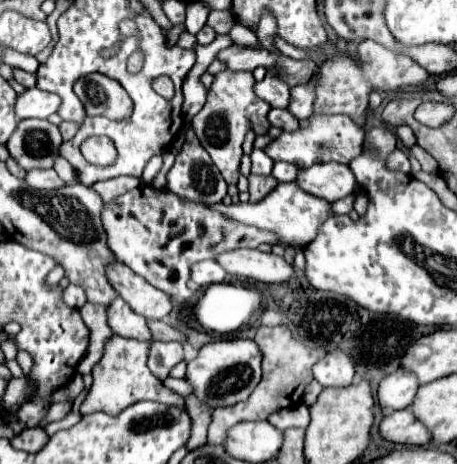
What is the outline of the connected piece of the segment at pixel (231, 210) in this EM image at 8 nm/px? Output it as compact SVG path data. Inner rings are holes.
M295 182L279 184L267 198L263 198L257 204L249 204L249 202L245 202L245 204L239 202L239 204L231 204L231 206L215 204L211 208L219 210L221 214L225 214L225 216L229 216L233 220L239 220L243 224L269 230L269 232L277 234L285 244L293 244L293 246L307 246L317 236L317 230L319 230L321 222L335 216L329 202L303 192L301 188L297 188Z

